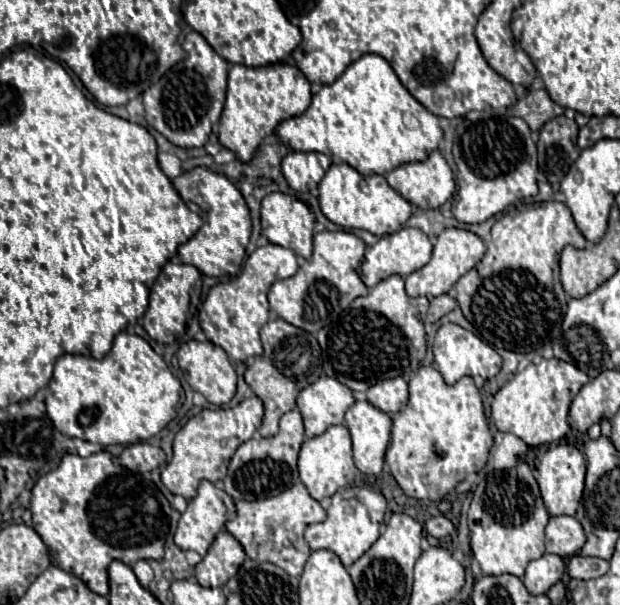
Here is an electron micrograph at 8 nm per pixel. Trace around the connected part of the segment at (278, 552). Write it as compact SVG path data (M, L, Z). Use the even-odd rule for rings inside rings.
M294 484L278 496L264 500L236 500L236 518L226 522L226 530L242 544L244 552L252 560L272 562L278 568L286 570L290 576L300 576L304 564L310 556L310 546L304 542L304 530L308 524L322 522L326 518L326 510L314 500L304 484Z

